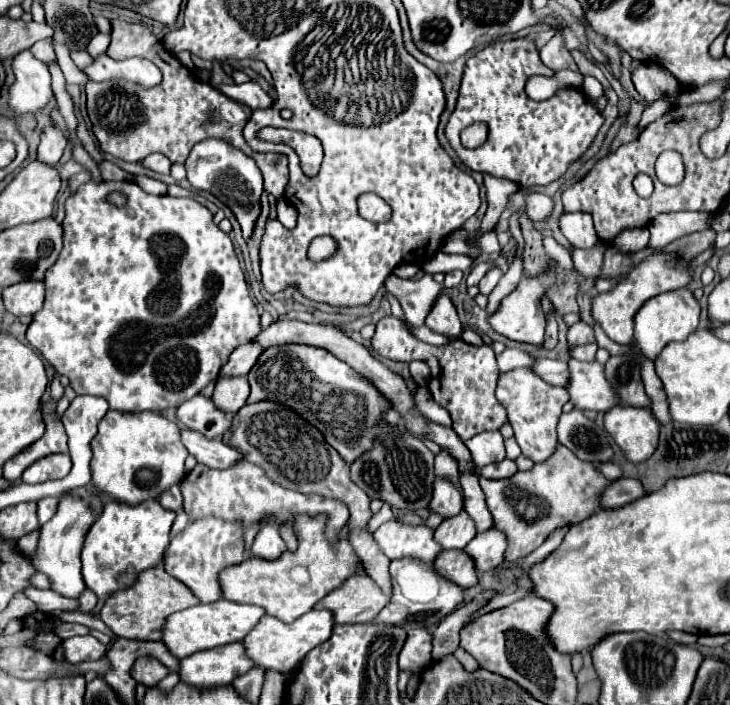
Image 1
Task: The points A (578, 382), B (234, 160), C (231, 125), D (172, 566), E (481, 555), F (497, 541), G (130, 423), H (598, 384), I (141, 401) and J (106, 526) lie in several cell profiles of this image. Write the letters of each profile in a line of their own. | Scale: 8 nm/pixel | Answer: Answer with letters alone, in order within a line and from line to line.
A H
B
C
D
E F
G
I
J

